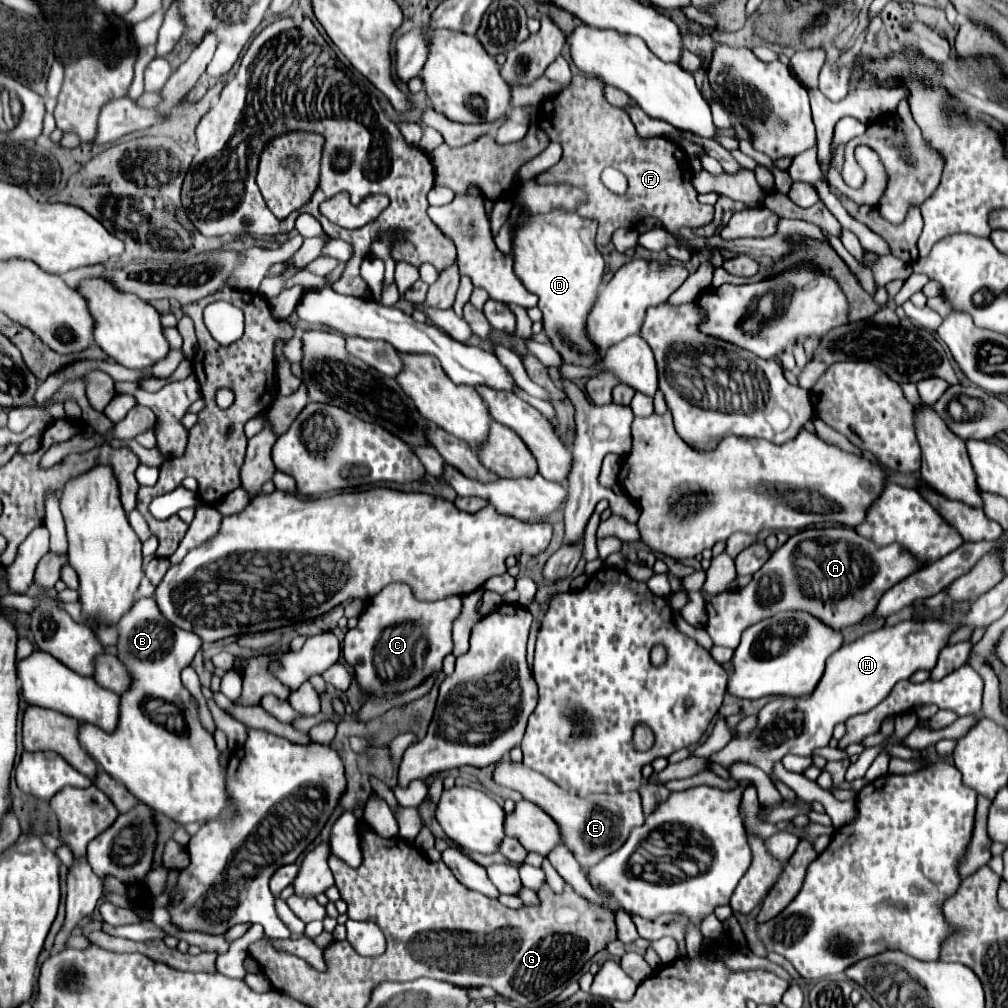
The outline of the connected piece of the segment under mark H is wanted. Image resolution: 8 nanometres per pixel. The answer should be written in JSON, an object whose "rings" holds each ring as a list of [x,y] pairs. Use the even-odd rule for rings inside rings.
{"rings":[[[905,620],[889,628],[879,628],[867,632],[865,636],[857,638],[841,646],[829,660],[825,674],[813,694],[801,698],[781,698],[769,702],[759,712],[759,726],[753,740],[753,732],[749,738],[731,740],[723,750],[713,754],[709,760],[719,762],[721,766],[729,766],[737,760],[751,762],[767,772],[773,784],[784,800],[789,801],[793,807],[797,805],[796,794],[785,784],[773,776],[773,762],[781,760],[785,754],[799,754],[811,756],[815,748],[827,746],[833,734],[833,726],[845,722],[853,714],[861,714],[877,706],[897,684],[899,680],[907,680],[917,670],[931,670],[937,662],[939,652],[947,646],[949,636],[955,628],[949,624],[941,624],[941,620]],[[773,736],[779,738],[779,744],[773,744]]]}

